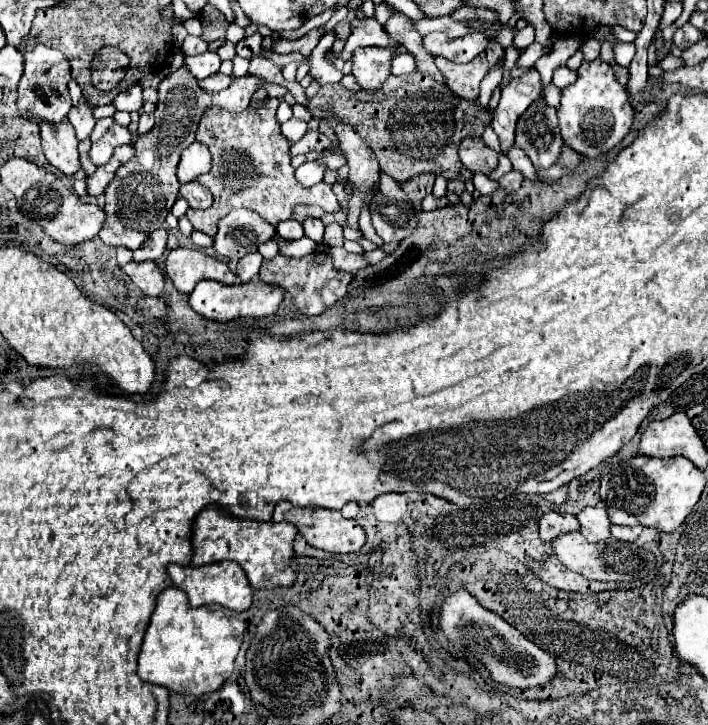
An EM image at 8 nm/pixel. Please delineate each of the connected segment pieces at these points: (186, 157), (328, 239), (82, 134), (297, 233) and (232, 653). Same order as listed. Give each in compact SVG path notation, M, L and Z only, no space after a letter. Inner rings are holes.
M194 141L190 147L186 147L182 151L180 163L178 163L178 181L180 183L188 183L194 181L198 175L210 171L212 159L210 159L210 151L204 143Z
M338 223L328 225L326 233L324 233L324 245L328 245L328 247L342 247L342 243L344 243L342 227Z
M84 99L80 101L78 107L72 107L72 109L68 111L68 121L70 121L72 127L74 127L78 141L90 139L90 133L92 133L96 121L94 121L94 117L92 117L92 109L84 103Z
M294 219L282 221L282 223L276 227L276 231L278 231L278 235L284 237L284 239L300 239L300 237L304 237L302 225L300 225L298 221L294 221Z
M168 587L156 599L154 619L150 619L138 655L138 675L146 683L164 685L182 695L218 691L234 669L242 637L244 625L236 619L234 611L228 611L222 605L204 605L194 609L184 591Z

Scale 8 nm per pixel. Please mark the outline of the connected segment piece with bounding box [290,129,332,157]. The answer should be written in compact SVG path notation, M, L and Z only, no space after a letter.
M308 129L304 133L304 137L290 147L290 157L306 155L308 151L322 151L322 149L328 149L328 147L332 147L332 145L330 145L330 141L328 141L326 135L322 135L320 131Z

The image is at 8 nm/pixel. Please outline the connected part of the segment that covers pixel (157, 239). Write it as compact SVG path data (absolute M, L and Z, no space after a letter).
M158 229L154 231L144 243L140 249L134 251L134 261L156 261L158 257L164 255L166 251L166 239L168 239L168 231L166 229Z

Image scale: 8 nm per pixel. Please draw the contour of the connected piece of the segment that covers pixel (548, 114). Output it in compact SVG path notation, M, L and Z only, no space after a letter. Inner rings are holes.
M544 101L532 103L516 125L516 147L522 149L536 169L552 167L562 149L556 111Z

